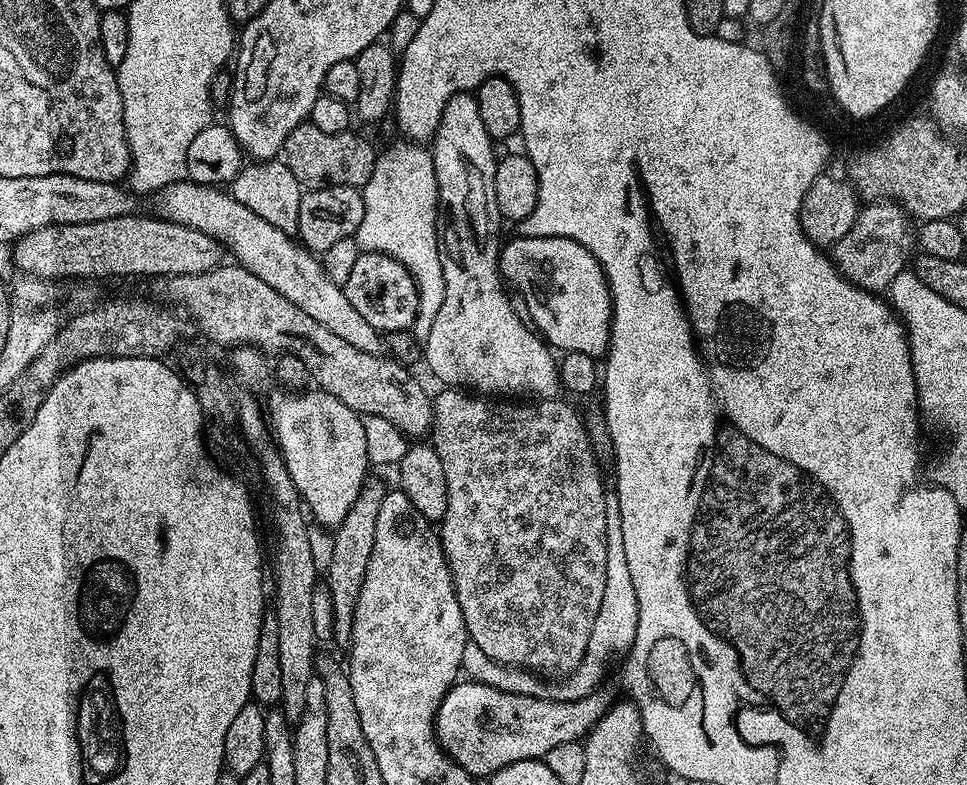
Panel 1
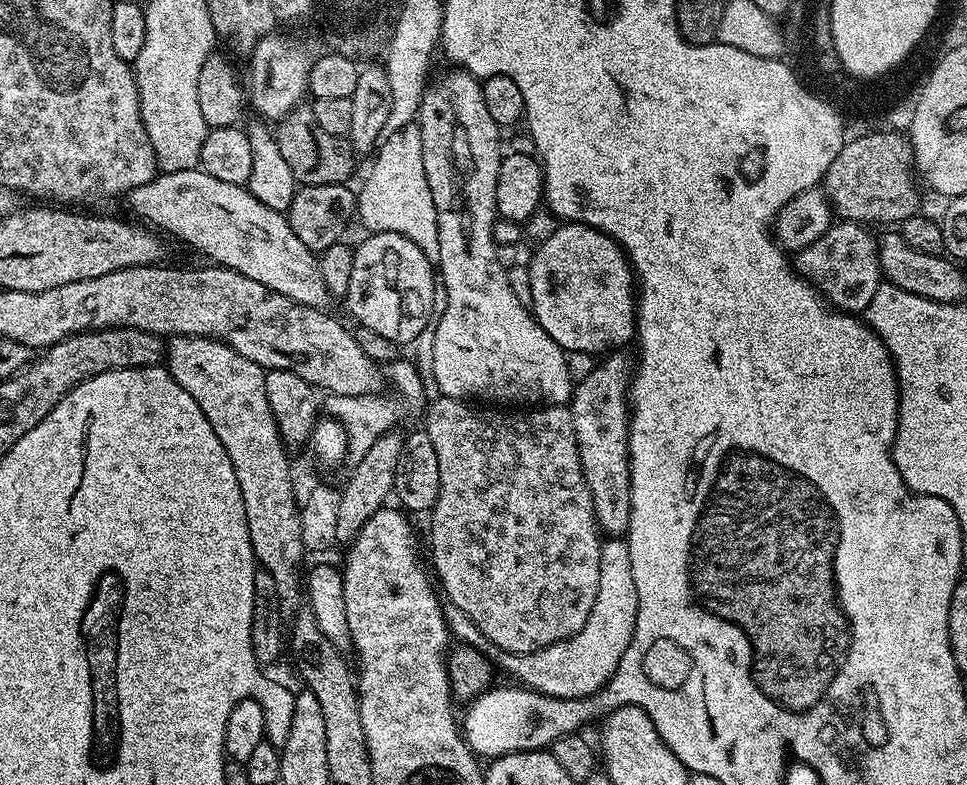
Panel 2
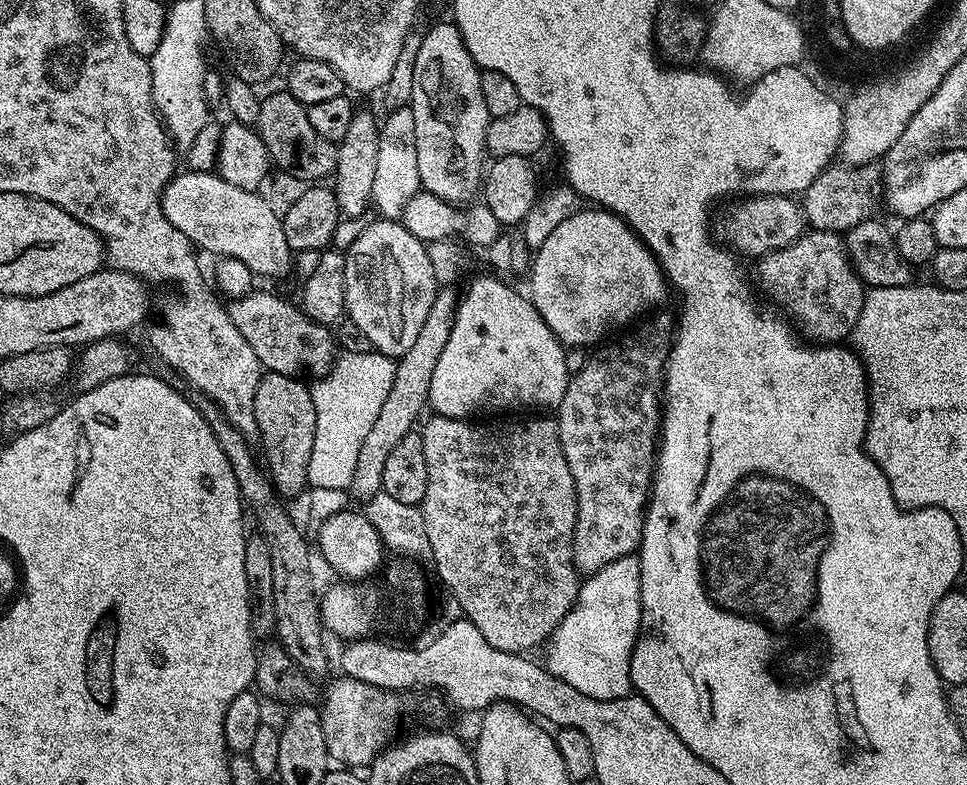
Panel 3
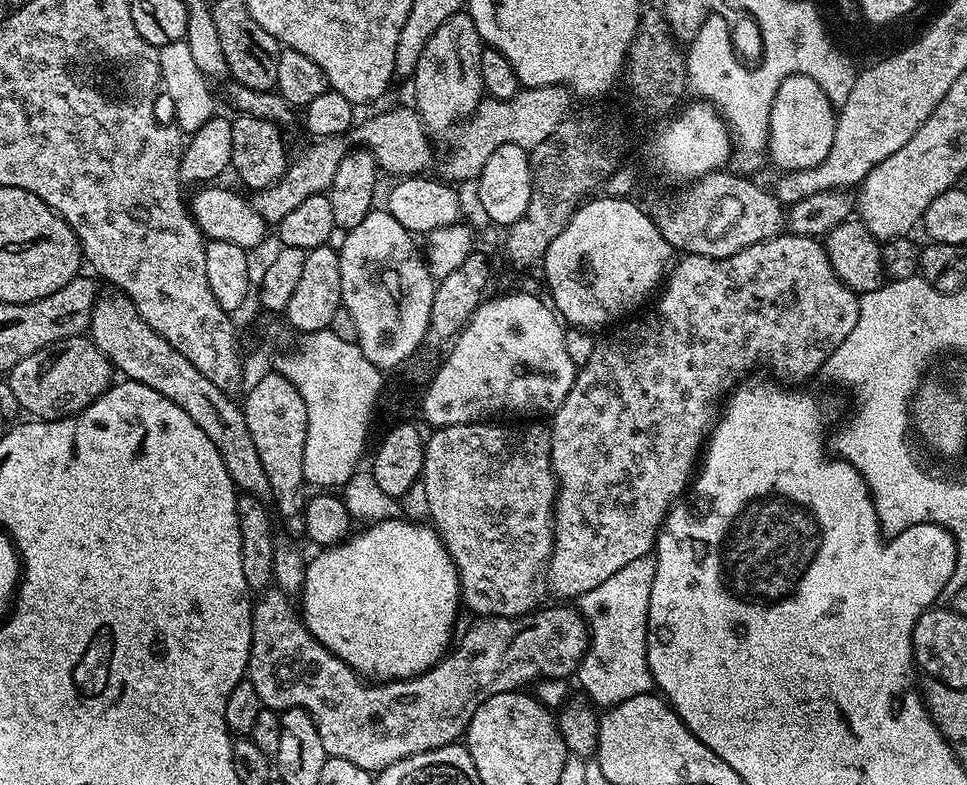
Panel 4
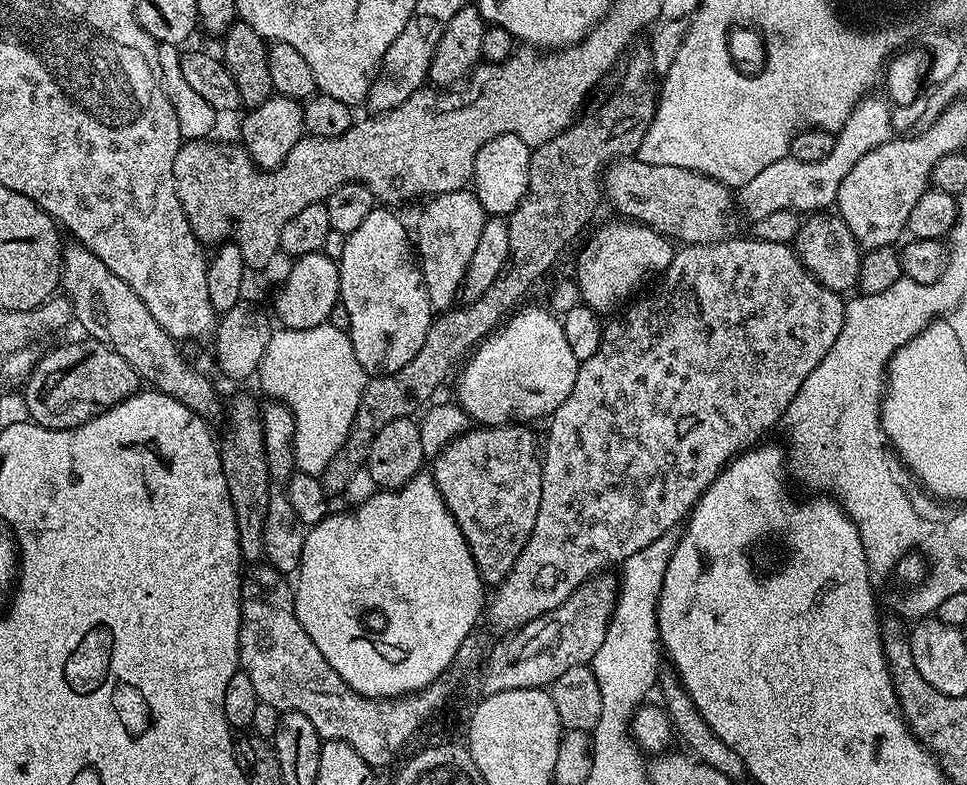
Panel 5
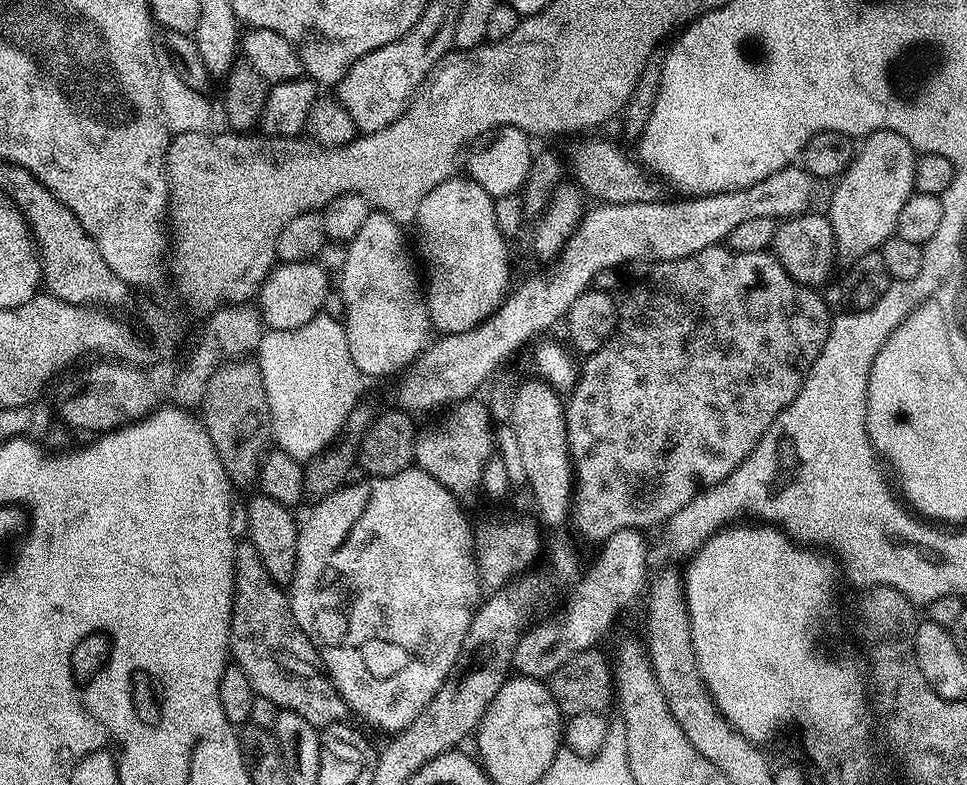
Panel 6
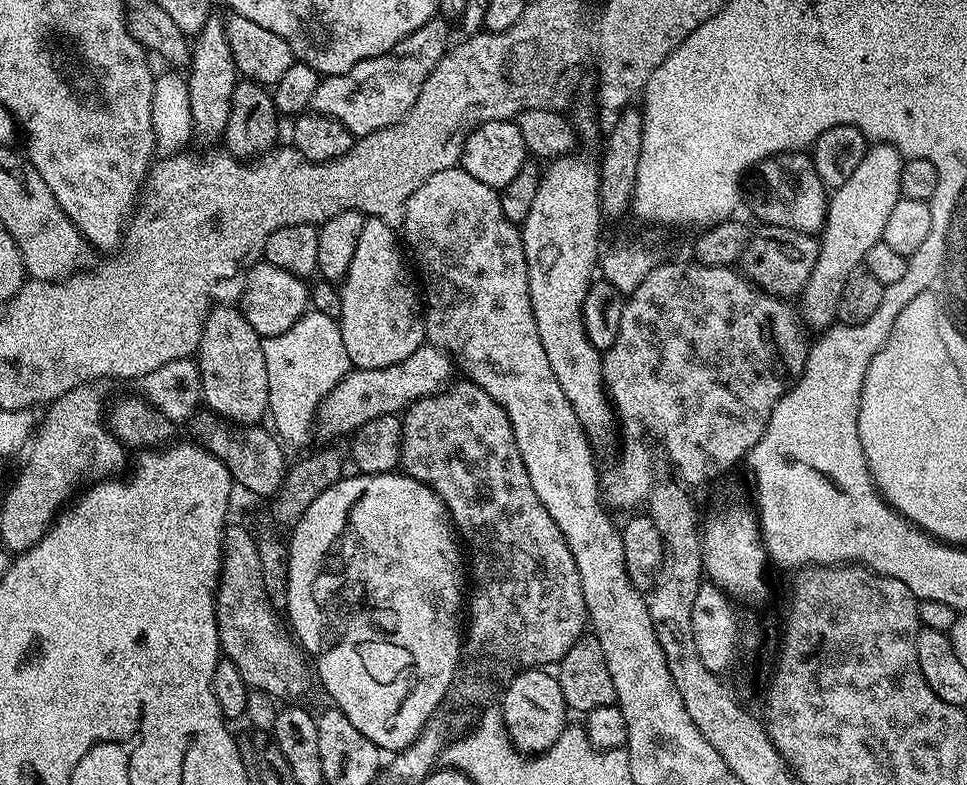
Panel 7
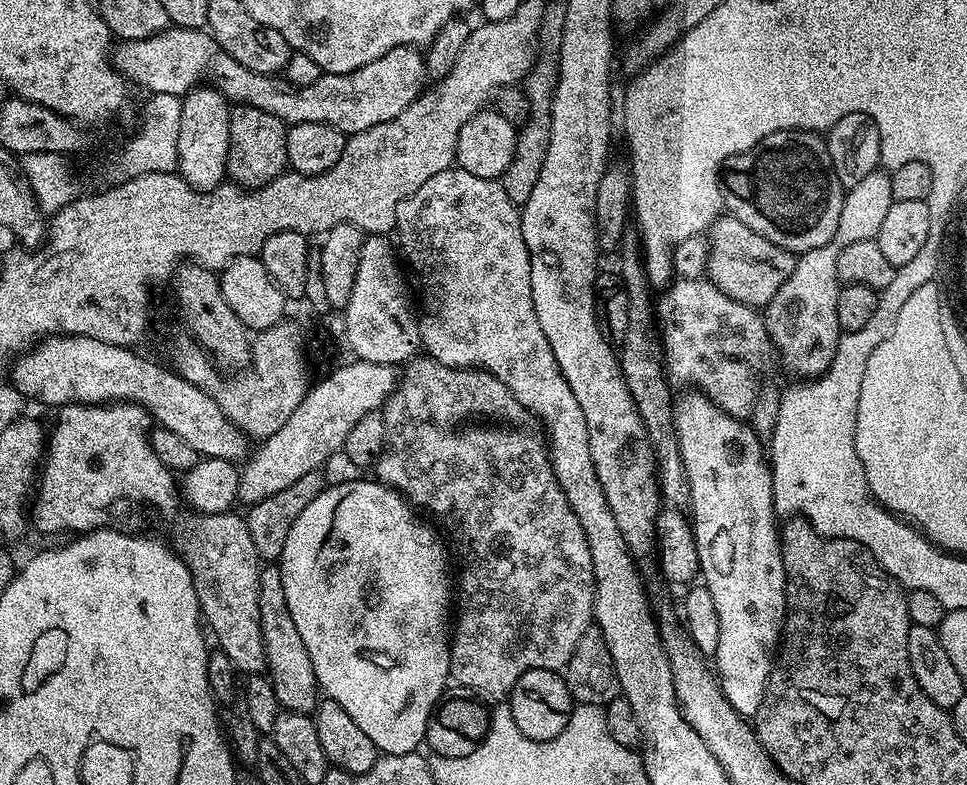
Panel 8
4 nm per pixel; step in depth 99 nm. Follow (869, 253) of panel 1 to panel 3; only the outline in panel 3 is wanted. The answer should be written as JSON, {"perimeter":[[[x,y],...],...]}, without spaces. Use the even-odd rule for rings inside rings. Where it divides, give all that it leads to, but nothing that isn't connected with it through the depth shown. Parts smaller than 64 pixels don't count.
{"perimeter":[[[808,230],[799,240],[755,261],[754,280],[798,329],[801,337],[817,344],[836,344],[851,337],[866,299],[866,285],[852,269],[844,236],[826,230]]]}

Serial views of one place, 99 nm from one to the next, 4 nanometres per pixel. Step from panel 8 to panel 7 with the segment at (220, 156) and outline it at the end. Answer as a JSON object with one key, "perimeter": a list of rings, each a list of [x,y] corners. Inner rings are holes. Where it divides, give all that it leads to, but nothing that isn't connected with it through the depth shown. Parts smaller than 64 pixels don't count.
{"perimeter":[[[212,15],[194,37],[192,44],[192,63],[186,72],[190,90],[190,115],[194,118],[193,137],[201,140],[201,145],[212,146],[219,141],[226,130],[230,118],[230,102],[238,83],[238,73],[234,54],[230,54],[230,42],[226,39],[224,20],[219,15]]]}

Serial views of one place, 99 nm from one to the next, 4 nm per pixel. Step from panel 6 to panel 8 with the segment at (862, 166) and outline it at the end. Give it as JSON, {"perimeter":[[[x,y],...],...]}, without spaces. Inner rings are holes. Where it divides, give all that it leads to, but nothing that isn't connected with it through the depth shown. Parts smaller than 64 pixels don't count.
{"perimeter":[[[884,170],[866,174],[858,186],[847,189],[842,214],[838,217],[835,242],[799,253],[790,278],[786,278],[782,290],[778,290],[766,306],[764,325],[768,328],[773,349],[796,378],[815,378],[830,366],[842,335],[838,326],[838,294],[842,287],[838,274],[840,251],[852,242],[875,240],[892,201],[890,175]]]}

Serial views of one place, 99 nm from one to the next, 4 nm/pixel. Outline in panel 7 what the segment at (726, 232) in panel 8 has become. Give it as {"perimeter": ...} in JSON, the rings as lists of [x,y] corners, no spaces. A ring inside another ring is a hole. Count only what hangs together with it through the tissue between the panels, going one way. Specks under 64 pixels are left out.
{"perimeter":[[[764,226],[761,229],[761,232],[751,233],[744,255],[738,261],[739,267],[748,279],[773,296],[799,297],[810,278],[810,270],[814,270],[814,262],[818,262],[819,239],[813,233],[799,228]]]}

